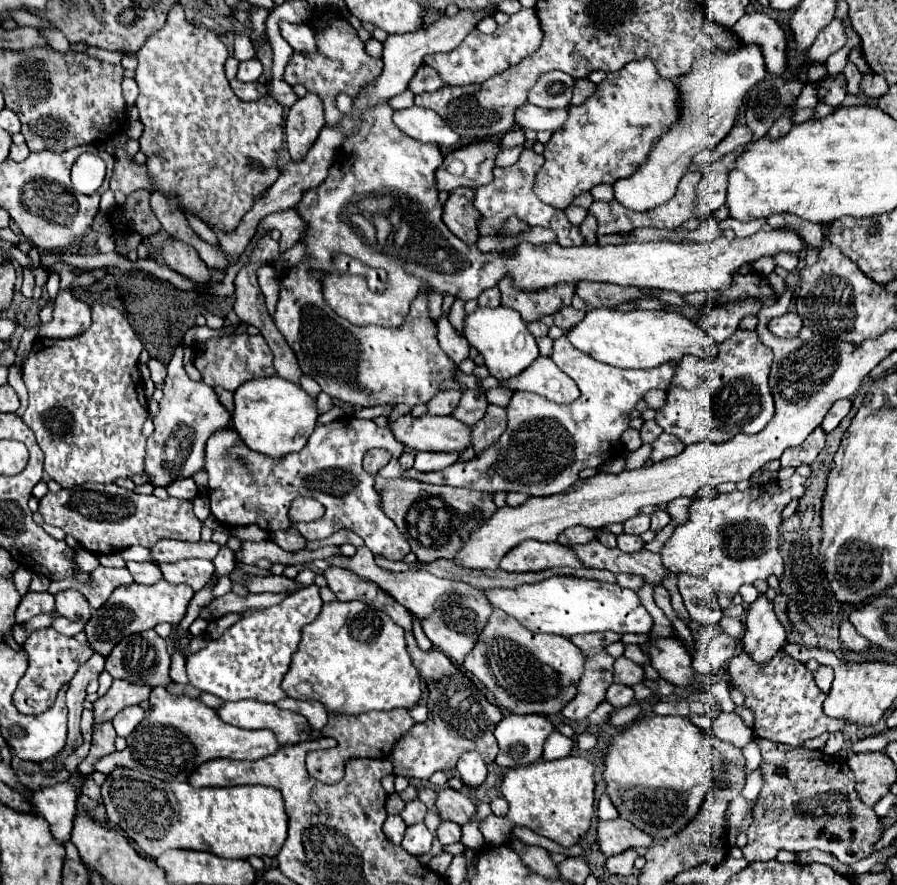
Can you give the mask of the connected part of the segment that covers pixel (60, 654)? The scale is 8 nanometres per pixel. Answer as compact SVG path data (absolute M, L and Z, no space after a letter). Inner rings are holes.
M52 627L32 631L24 643L24 651L28 653L28 669L14 691L14 705L24 715L38 715L50 709L60 689L68 685L70 677L74 677L78 667L84 661L88 661L90 655L94 653L88 645L78 643L74 637L62 635Z

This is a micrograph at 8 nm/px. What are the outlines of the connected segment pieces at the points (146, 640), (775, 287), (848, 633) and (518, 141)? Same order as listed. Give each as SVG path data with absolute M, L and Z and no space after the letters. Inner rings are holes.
M148 629L148 631L142 631L142 633L134 633L130 637L124 637L112 649L112 653L106 657L106 667L104 669L114 679L126 679L126 681L144 683L144 685L150 685L150 687L156 687L156 685L166 687L172 681L170 675L168 675L168 671L170 671L168 645L154 629Z
M770 273L770 275L768 275L768 283L770 283L772 293L774 293L776 299L786 291L786 283L784 283L784 279L782 279L780 275L776 275L776 273Z
M842 621L840 623L840 641L850 649L850 651L868 651L868 641L864 637L860 637L854 629L854 625L850 625L850 621Z
M512 129L510 133L506 133L504 137L502 137L502 141L500 141L500 145L502 145L502 149L510 149L510 147L522 147L524 145L524 133L520 131L520 129Z

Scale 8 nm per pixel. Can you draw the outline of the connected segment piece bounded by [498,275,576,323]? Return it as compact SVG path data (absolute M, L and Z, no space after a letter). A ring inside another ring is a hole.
M506 275L498 287L502 291L502 305L514 307L526 323L538 321L540 315L552 315L554 311L568 307L576 291L576 283L558 283L550 289L520 291L510 275Z

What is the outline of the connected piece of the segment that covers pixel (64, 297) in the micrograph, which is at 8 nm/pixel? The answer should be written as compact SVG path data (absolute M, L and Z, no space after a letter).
M60 291L56 297L54 319L50 323L38 325L38 337L68 339L84 333L88 327L90 327L90 307L74 299L70 291Z

